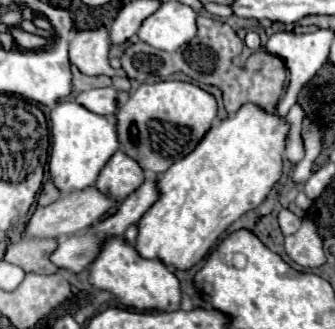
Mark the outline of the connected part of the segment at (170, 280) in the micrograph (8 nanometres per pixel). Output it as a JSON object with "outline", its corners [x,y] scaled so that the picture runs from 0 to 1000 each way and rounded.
{"outline":[[[328,723],[269,809],[269,857],[281,875],[322,881],[352,909],[358,924],[394,942],[466,942],[466,948],[513,948],[537,942],[543,881],[537,857],[478,790],[430,790],[412,778],[394,742],[370,736],[364,723]]]}

